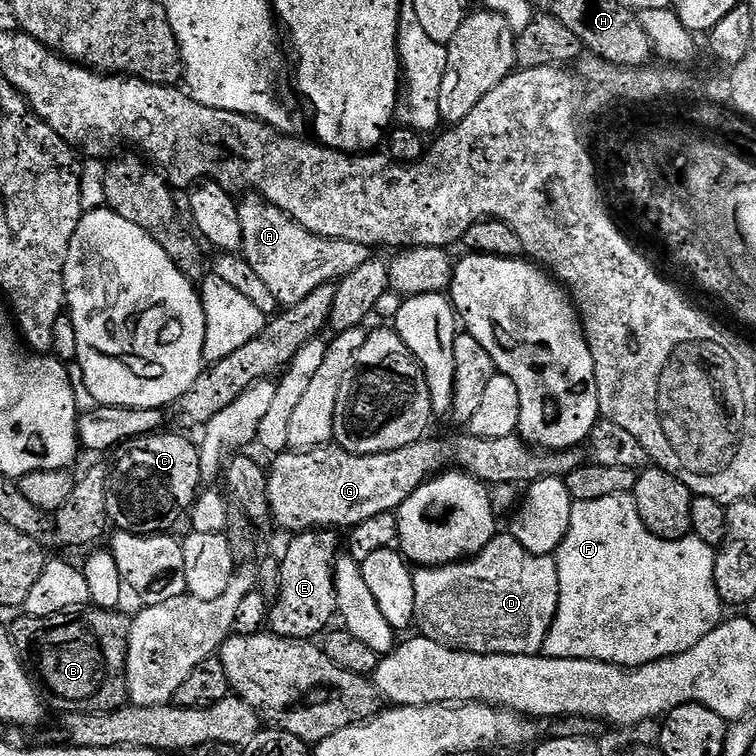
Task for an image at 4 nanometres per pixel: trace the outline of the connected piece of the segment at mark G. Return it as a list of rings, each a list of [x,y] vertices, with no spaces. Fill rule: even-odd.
[[[479,434],[463,435],[464,436],[456,436],[453,440],[432,440],[433,438],[425,438],[418,442],[414,442],[410,446],[402,446],[402,450],[390,450],[386,454],[362,454],[361,456],[355,456],[354,454],[350,454],[346,450],[342,450],[335,446],[309,448],[307,450],[285,450],[273,459],[276,461],[273,462],[272,468],[270,466],[270,471],[267,473],[269,506],[272,508],[272,519],[275,527],[285,528],[285,530],[288,531],[288,534],[306,532],[309,530],[341,530],[340,528],[344,528],[343,530],[351,530],[355,528],[357,524],[366,522],[375,516],[381,516],[387,512],[395,513],[402,506],[402,502],[406,502],[406,498],[410,498],[410,494],[414,494],[414,490],[418,490],[418,486],[422,486],[427,482],[427,480],[431,480],[434,476],[441,475],[441,473],[445,470],[451,469],[453,466],[467,472],[469,476],[474,477],[475,480],[479,480],[481,484],[487,484],[489,486],[510,484],[516,486],[519,485],[519,480],[524,480],[523,482],[531,482],[540,479],[541,476],[558,476],[563,478],[567,476],[569,472],[573,472],[574,469],[580,468],[586,463],[586,456],[583,451],[569,450],[566,452],[549,452],[545,454],[543,451],[529,446],[525,441],[520,439],[519,435],[516,434],[510,436],[482,436]]]

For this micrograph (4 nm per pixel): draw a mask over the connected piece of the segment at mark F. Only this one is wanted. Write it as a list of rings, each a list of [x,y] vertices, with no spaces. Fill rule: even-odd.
[[[614,494],[610,498],[598,498],[595,502],[573,503],[570,510],[570,530],[566,530],[566,538],[554,553],[556,565],[558,566],[560,597],[558,598],[556,617],[546,634],[543,655],[550,658],[589,658],[591,661],[610,662],[611,665],[620,665],[631,670],[692,649],[702,638],[712,633],[724,618],[724,614],[722,614],[724,603],[717,592],[717,585],[715,584],[718,565],[715,554],[717,553],[712,546],[702,542],[700,538],[693,534],[672,540],[664,540],[653,535],[647,524],[642,522],[635,495]]]

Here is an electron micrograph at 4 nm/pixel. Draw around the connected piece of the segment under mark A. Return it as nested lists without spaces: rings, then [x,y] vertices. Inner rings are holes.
[[[244,198],[239,201],[242,222],[240,248],[246,262],[254,266],[258,278],[266,282],[274,294],[277,305],[287,306],[302,302],[306,294],[318,290],[318,286],[339,282],[349,276],[362,262],[370,259],[370,250],[358,242],[327,240],[310,234],[286,212],[268,204],[263,198]]]

